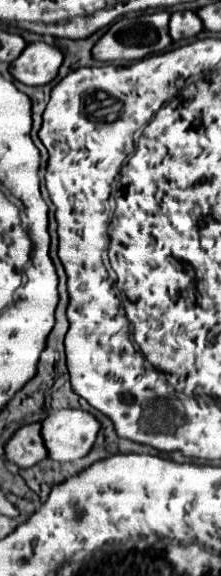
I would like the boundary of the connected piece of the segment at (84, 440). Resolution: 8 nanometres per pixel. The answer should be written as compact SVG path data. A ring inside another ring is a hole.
M68 408L68 410L58 410L50 416L46 416L42 420L40 434L44 438L44 446L48 448L48 458L50 460L74 462L78 458L84 458L92 450L92 446L96 442L96 436L98 436L98 430L100 430L100 422L90 412Z

